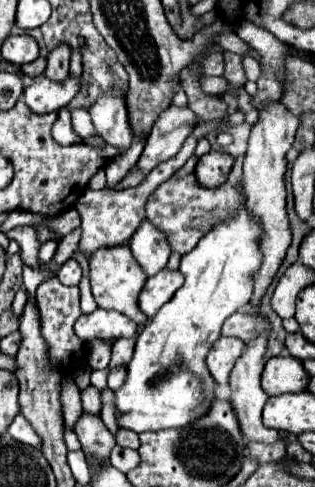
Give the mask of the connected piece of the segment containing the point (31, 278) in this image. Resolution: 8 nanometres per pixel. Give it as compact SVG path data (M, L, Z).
M24 264L22 270L24 270L24 272L22 272L22 276L24 276L24 286L26 286L26 290L30 292L30 300L36 304L36 290L38 290L38 286L40 286L42 282L50 280L50 278L54 276L54 272L50 272L50 270L40 270L40 268L32 268L32 266L26 266L26 264Z

